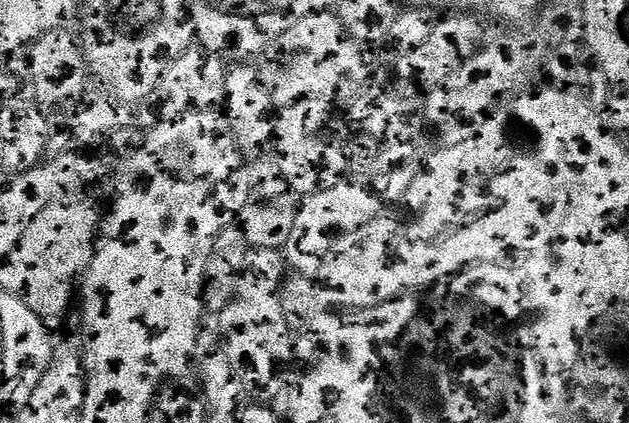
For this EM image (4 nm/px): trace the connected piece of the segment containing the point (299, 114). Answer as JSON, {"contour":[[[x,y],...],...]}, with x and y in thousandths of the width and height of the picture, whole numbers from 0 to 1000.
{"contour":[[[490,232],[471,241],[464,251],[447,258],[440,267],[436,298],[436,329],[439,352],[442,350],[442,397],[448,423],[464,440],[464,449],[472,454],[475,466],[494,463],[509,449],[521,449],[528,440],[545,433],[550,407],[550,388],[560,378],[560,312],[553,300],[553,284],[548,272],[531,265],[533,248],[521,236],[504,236]]]}

